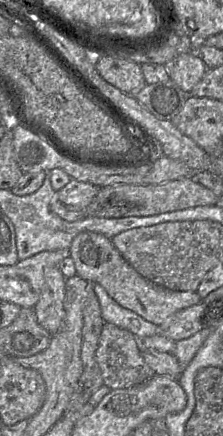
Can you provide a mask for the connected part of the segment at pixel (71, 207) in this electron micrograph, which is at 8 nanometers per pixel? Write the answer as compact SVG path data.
M71 179L51 200L50 209L62 219L74 222L86 217L86 209L95 199L99 187Z

